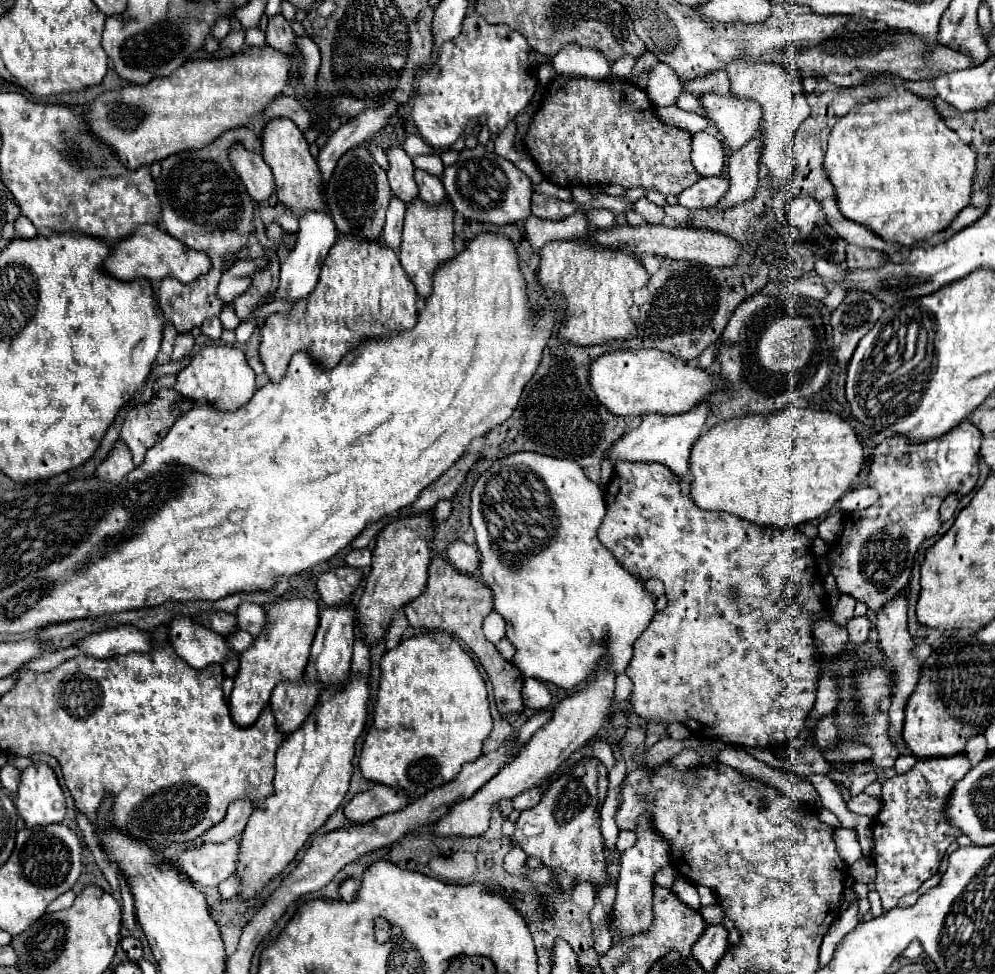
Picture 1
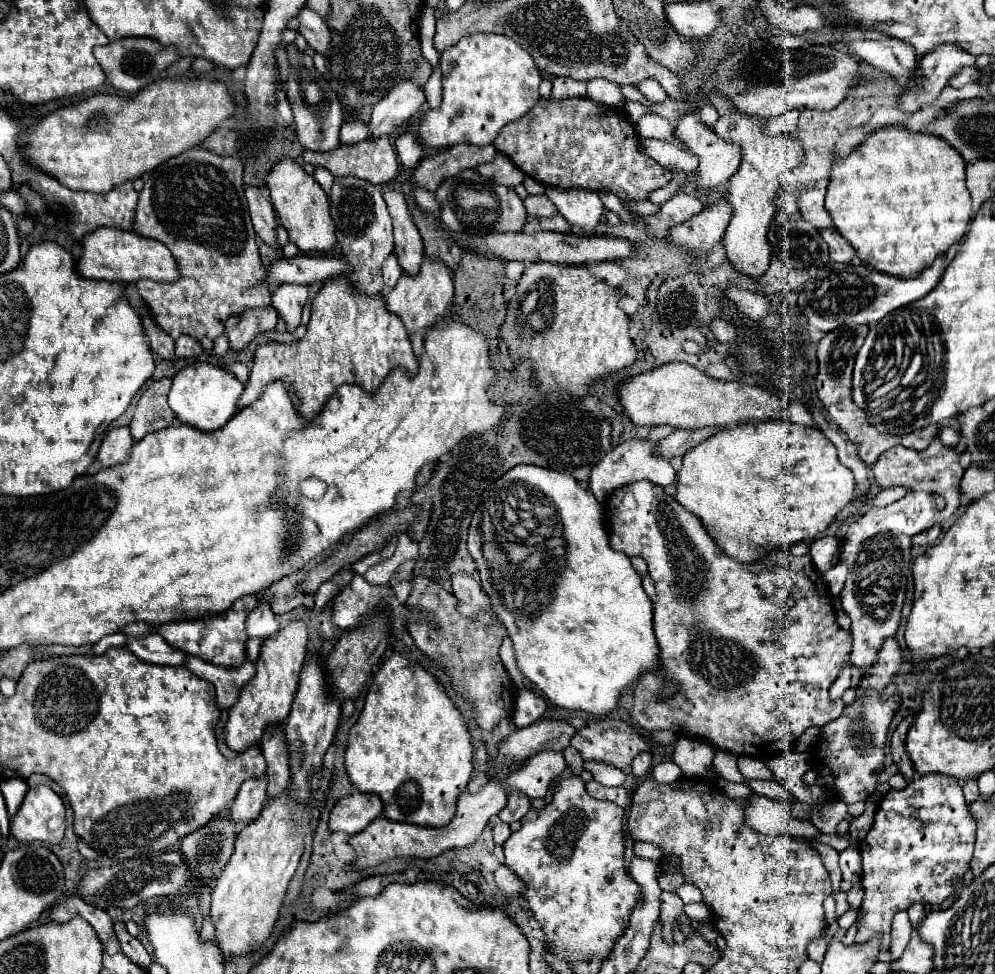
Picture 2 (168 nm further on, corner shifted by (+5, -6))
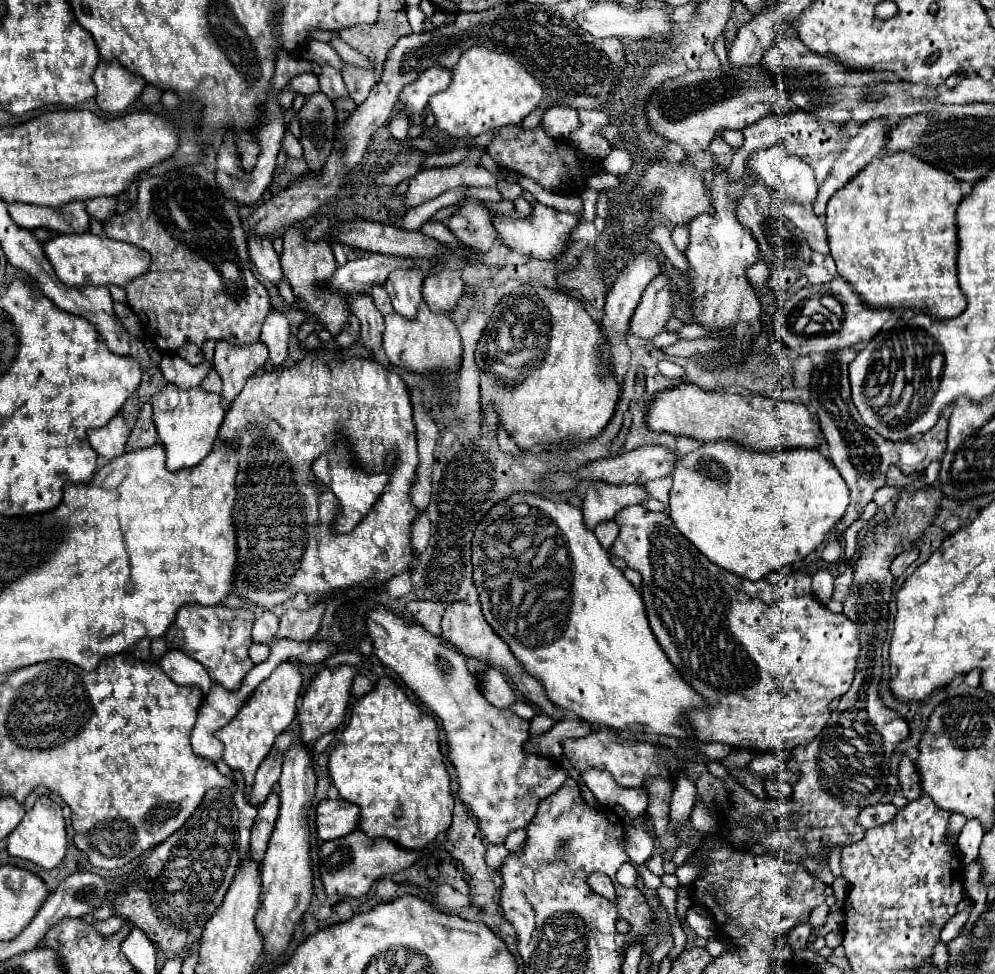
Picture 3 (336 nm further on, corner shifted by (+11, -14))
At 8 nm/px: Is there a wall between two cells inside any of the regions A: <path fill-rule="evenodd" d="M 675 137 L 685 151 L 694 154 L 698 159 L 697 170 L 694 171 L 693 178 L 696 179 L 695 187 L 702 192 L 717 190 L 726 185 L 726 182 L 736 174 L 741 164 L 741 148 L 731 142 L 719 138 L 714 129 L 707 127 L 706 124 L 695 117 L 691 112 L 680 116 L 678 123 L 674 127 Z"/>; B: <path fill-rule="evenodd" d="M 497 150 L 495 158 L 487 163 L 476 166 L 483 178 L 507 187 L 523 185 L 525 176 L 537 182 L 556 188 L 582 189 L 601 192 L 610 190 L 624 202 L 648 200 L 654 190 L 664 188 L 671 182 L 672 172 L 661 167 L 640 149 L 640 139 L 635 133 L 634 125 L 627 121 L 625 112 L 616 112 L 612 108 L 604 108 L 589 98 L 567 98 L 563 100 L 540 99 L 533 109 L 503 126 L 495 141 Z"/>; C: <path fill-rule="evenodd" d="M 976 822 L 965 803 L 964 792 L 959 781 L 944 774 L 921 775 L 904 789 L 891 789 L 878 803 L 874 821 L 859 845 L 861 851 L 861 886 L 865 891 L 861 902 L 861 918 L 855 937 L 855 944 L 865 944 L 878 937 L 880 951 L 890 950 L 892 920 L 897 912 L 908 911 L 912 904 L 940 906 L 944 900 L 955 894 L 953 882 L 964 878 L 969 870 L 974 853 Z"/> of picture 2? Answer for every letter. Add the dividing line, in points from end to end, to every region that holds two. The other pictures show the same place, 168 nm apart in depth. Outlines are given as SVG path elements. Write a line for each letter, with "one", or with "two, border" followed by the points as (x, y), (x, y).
A: one
B: two, border (497, 152), (500, 151), (506, 155), (526, 174)
C: one

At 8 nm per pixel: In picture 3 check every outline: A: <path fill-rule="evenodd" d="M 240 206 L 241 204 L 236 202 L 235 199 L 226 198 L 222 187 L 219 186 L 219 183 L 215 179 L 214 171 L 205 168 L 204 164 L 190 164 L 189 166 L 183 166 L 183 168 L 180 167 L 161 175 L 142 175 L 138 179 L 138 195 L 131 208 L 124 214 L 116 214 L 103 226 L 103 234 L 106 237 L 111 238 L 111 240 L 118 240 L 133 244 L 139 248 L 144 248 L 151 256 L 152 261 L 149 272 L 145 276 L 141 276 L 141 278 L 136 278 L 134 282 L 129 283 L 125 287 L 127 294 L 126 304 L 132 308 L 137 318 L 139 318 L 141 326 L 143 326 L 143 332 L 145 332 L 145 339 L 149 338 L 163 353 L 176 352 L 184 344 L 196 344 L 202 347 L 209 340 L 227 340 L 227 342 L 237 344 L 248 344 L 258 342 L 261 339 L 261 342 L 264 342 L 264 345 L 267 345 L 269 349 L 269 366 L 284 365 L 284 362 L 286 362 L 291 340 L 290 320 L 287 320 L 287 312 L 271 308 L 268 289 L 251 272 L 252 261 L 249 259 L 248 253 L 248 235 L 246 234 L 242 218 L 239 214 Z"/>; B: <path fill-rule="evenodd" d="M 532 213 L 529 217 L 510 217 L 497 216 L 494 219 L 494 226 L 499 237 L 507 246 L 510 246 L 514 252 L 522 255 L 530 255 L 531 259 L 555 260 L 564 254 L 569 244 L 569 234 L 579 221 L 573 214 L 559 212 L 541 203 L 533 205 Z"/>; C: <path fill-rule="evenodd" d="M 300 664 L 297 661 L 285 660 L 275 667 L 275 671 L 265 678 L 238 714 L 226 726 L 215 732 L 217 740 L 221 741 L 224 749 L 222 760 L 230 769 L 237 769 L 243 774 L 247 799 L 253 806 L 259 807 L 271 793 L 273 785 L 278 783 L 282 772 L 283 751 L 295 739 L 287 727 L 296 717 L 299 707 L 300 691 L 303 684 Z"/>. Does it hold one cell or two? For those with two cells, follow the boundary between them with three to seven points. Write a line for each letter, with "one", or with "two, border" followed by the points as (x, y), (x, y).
A: two, border (270, 307), (262, 323), (260, 338)
B: one
C: two, border (286, 731), (273, 742), (268, 753), (256, 769), (247, 796)

